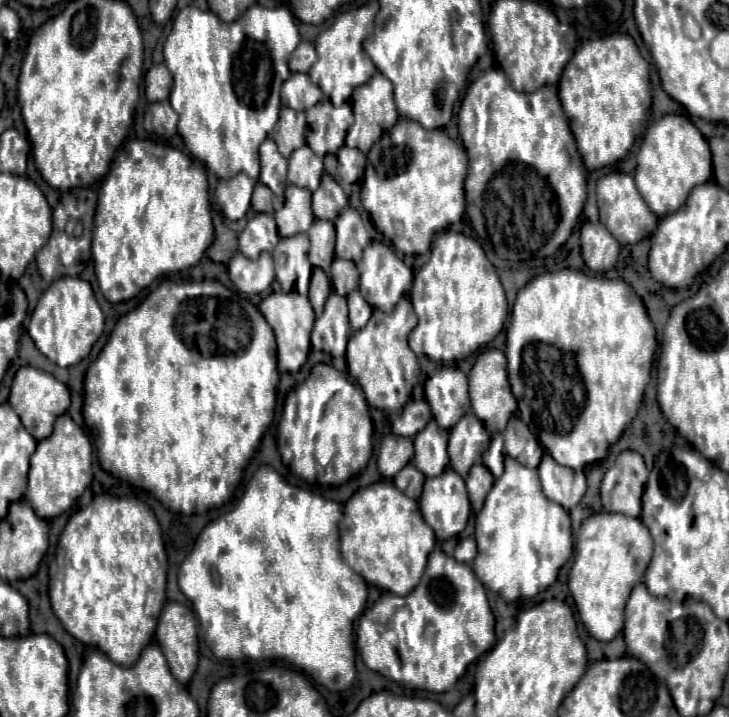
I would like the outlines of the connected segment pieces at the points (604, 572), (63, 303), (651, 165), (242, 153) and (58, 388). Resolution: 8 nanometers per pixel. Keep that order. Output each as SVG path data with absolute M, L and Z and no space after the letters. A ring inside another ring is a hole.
M598 512L582 522L580 534L576 538L568 588L576 602L578 616L592 638L608 642L622 630L626 600L632 588L642 582L650 558L652 538L640 518Z
M60 278L56 280L38 300L32 316L28 334L34 340L36 348L54 364L66 368L84 360L94 342L104 332L105 317L96 302L92 286L80 278Z
M680 114L662 116L658 122L648 126L636 160L636 188L656 216L666 216L682 208L692 188L708 182L712 176L712 158L706 138L686 116Z
M252 4L238 20L226 24L210 10L186 6L174 18L172 32L164 42L164 64L168 66L174 84L170 92L170 104L178 112L178 132L184 138L192 156L200 158L206 168L218 178L230 178L238 172L246 172L258 178L258 146L274 130L281 108L280 90L291 74L288 58L300 44L301 37L295 17L288 8L264 8Z
M22 366L14 376L8 404L16 410L16 414L20 416L20 420L24 424L24 428L36 440L42 440L42 438L50 436L50 432L54 428L54 420L70 408L70 392L52 374L48 374L40 368L34 368L34 366Z

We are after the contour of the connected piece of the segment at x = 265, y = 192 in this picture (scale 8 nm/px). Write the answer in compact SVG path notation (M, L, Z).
M256 184L252 194L252 210L254 212L274 212L272 208L272 192L264 184Z

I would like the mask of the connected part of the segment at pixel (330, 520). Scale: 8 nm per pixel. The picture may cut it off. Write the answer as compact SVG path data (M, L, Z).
M260 466L252 480L248 482L244 496L240 498L238 506L232 512L226 512L218 516L216 520L208 522L204 530L200 532L192 552L186 556L178 570L178 586L182 594L192 602L194 612L198 614L200 628L204 632L204 642L208 648L218 656L218 658L228 658L228 660L240 660L240 658L254 658L254 660L281 659L290 663L297 670L310 676L316 684L332 690L332 692L342 692L348 690L356 678L356 666L354 666L354 622L362 614L368 598L368 586L360 574L356 574L342 558L340 550L339 523L342 520L342 504L322 498L310 490L302 490L298 486L288 484L272 466Z

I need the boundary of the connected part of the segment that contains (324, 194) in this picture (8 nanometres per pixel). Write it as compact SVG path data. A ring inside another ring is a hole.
M324 174L318 190L312 194L312 210L316 218L334 222L348 206L345 192L336 183L330 175Z

